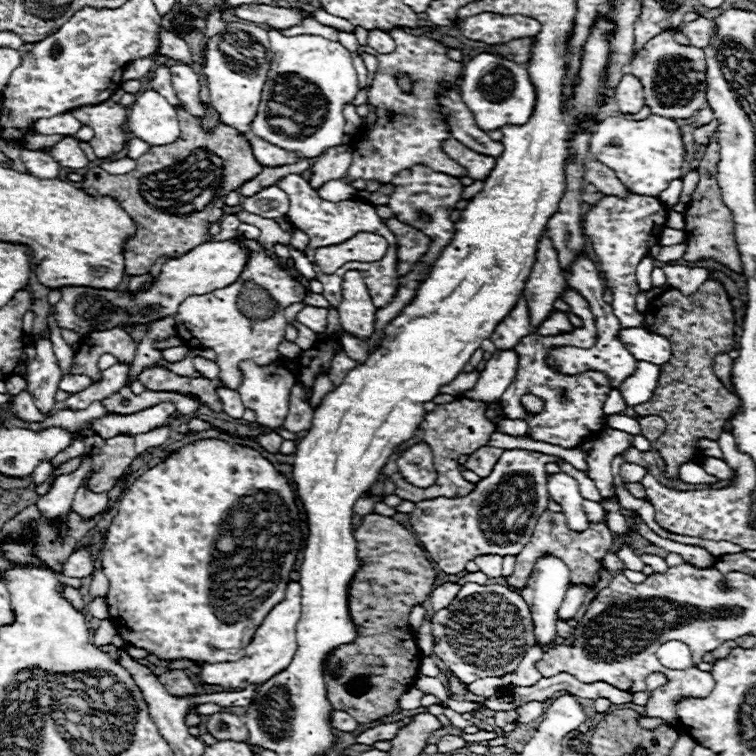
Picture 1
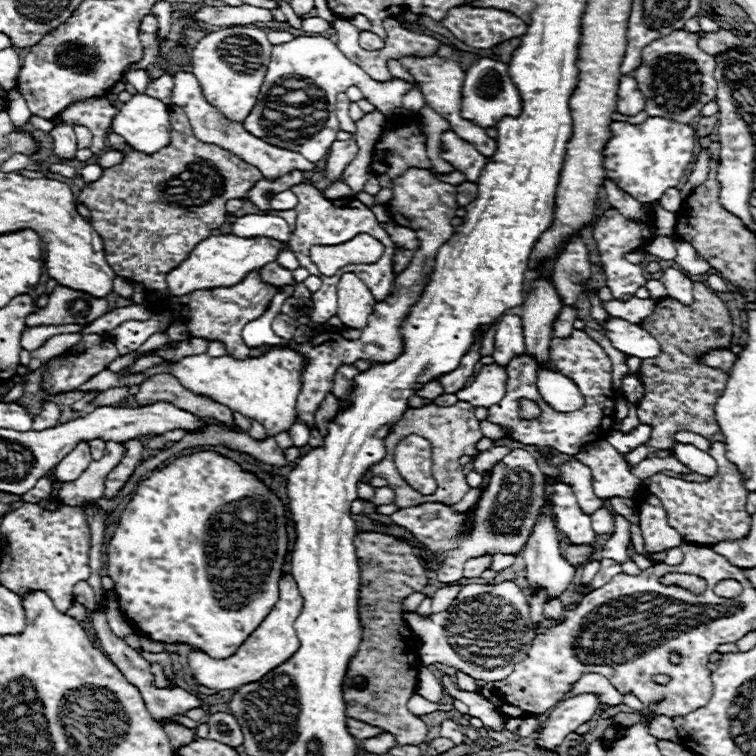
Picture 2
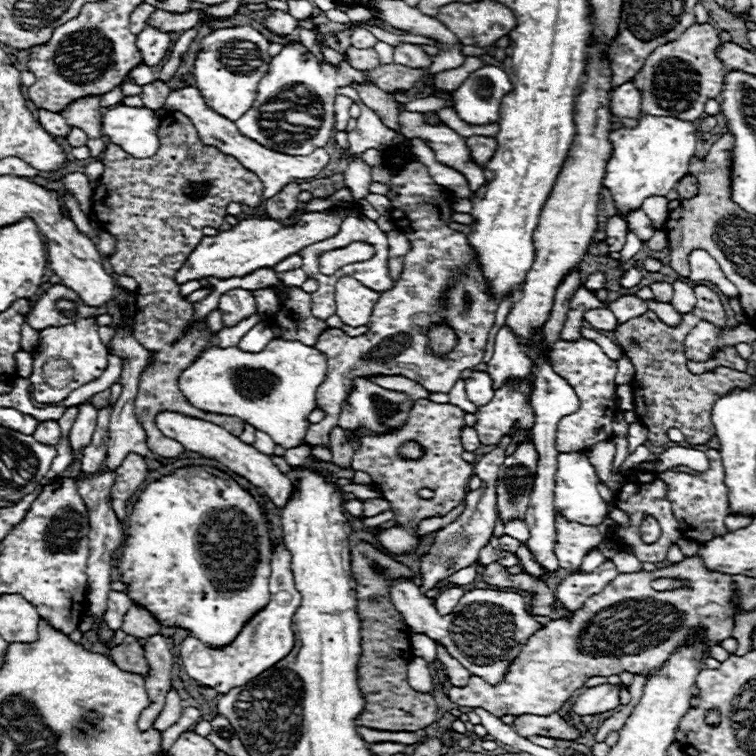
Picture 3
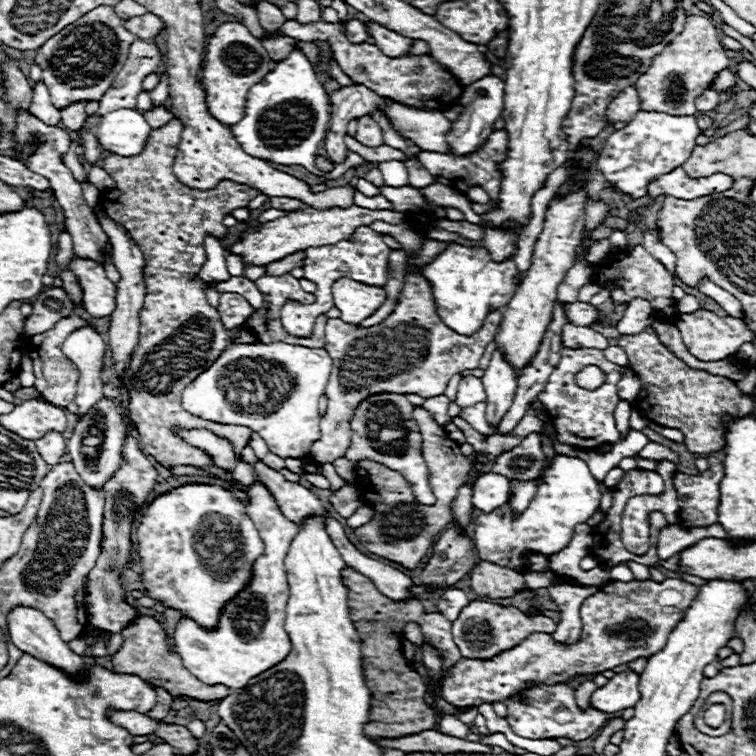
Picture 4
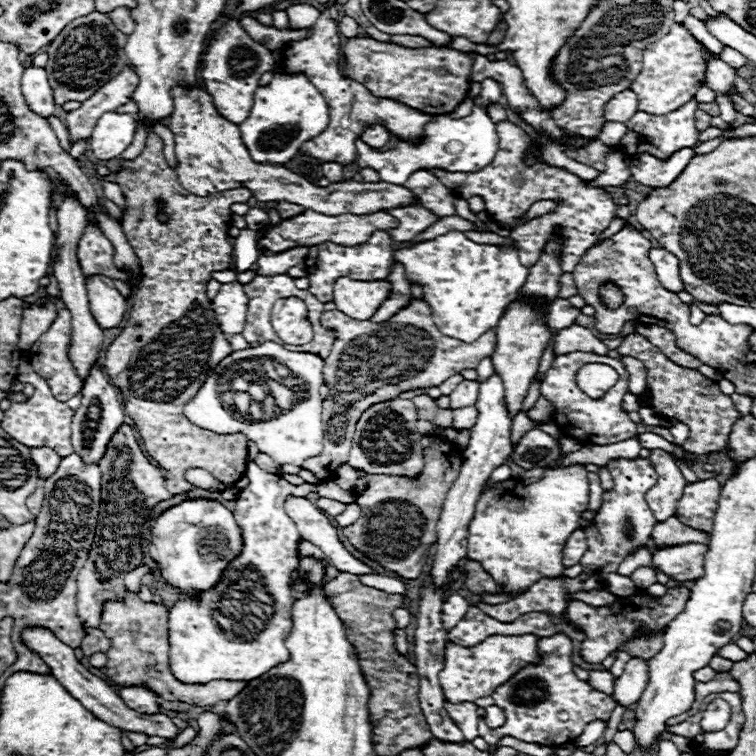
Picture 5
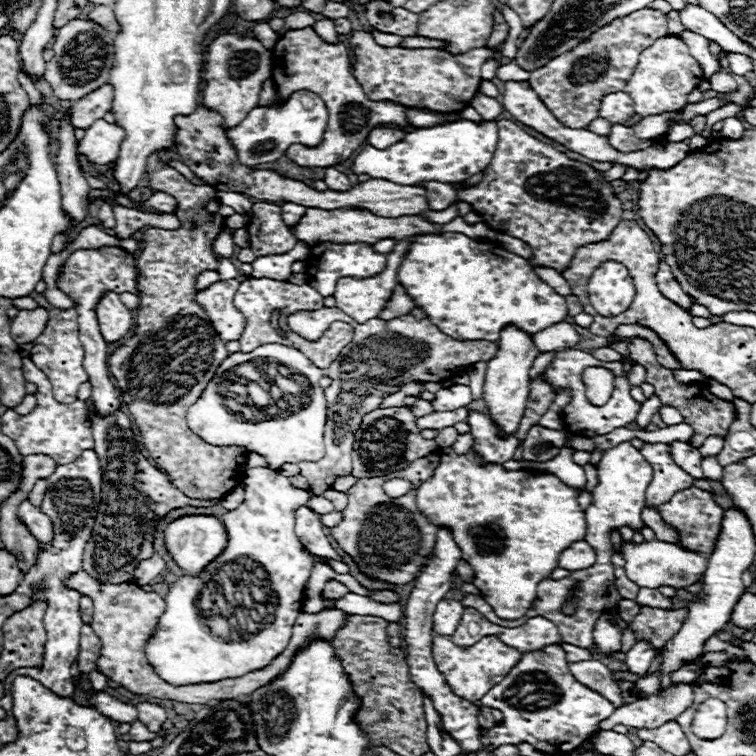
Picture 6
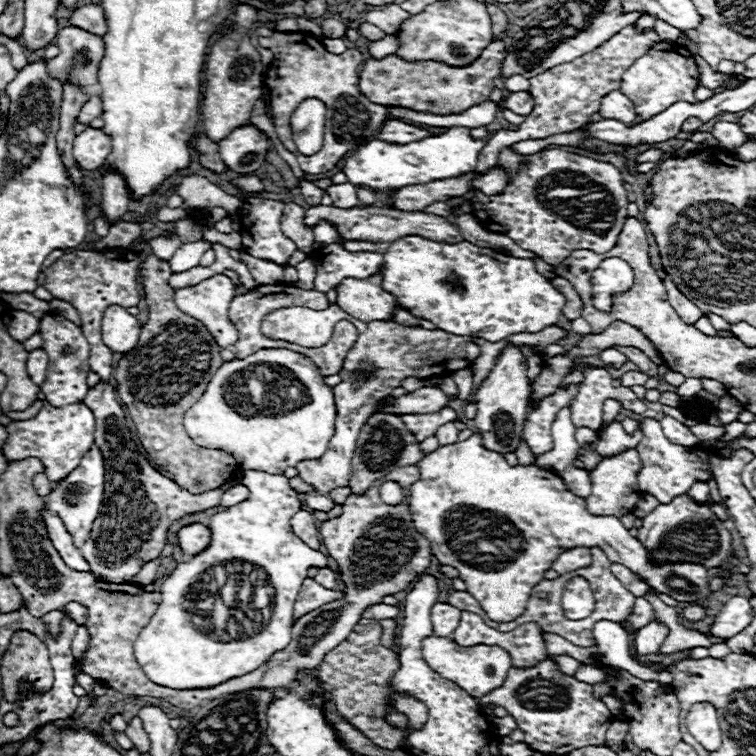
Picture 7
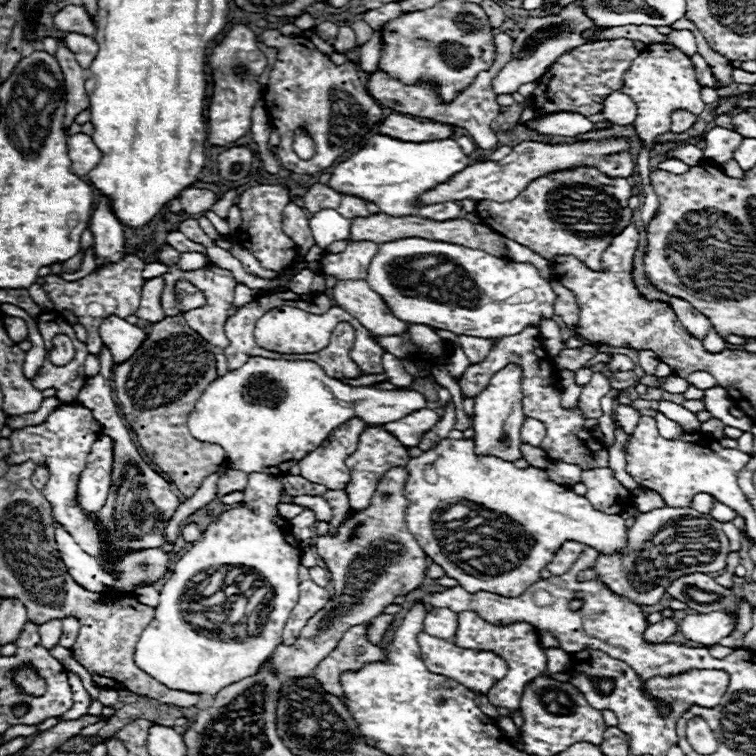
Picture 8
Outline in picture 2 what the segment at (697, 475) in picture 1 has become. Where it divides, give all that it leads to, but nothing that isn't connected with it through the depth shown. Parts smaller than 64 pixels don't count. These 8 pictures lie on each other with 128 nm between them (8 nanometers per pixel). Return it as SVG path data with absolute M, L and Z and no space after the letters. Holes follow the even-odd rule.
M668 456L668 458L646 458L640 464L636 464L634 468L630 468L630 474L640 478L640 480L646 480L652 474L662 472L662 470L672 470L676 474L692 474L692 470L688 466L684 466L682 462L678 462L674 456Z

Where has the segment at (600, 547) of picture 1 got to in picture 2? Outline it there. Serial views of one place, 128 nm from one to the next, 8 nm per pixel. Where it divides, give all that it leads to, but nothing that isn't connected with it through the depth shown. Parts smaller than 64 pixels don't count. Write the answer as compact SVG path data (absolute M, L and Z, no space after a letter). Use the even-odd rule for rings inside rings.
M558 530L558 540L560 540L560 550L564 554L564 558L572 564L572 566L580 566L586 564L588 560L592 560L594 556L594 546L586 544L586 546L570 546L570 540Z

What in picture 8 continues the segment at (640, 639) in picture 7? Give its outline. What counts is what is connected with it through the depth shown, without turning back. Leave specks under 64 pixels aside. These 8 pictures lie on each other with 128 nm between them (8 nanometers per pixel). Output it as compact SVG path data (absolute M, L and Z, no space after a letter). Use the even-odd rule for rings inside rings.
M662 618L656 624L650 624L644 632L646 642L666 642L666 638L674 636L678 632L678 624L672 618Z

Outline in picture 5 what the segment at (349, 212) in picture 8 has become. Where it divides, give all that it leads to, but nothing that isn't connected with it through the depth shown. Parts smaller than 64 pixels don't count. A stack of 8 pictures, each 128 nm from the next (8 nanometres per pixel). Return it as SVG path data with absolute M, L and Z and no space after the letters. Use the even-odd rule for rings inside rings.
M326 162L322 164L322 172L330 182L340 182L342 180L342 166L336 162Z

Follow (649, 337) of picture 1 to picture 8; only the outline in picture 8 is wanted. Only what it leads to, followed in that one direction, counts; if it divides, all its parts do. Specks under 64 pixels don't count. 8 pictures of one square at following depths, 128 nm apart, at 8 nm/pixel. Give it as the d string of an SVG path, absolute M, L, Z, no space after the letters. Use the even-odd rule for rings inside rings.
M400 238L394 242L384 242L380 244L380 250L368 268L366 280L400 320L450 330L454 334L476 338L506 338L522 332L526 326L538 328L544 318L554 318L556 294L550 282L542 278L532 264L512 262L510 258L498 258L484 250L466 248L460 244L424 238Z

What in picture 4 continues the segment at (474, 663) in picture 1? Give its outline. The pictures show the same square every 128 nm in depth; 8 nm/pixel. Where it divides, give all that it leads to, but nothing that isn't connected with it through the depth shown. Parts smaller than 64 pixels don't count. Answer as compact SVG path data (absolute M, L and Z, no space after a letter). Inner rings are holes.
M328 518L326 530L328 530L332 542L336 544L338 552L342 554L346 566L352 566L352 568L356 568L358 572L362 572L364 576L368 576L382 594L386 594L386 596L388 596L390 600L394 600L394 602L404 602L404 600L416 598L414 594L410 594L410 588L414 586L412 578L406 576L404 572L388 566L388 564L382 564L382 562L372 560L370 556L362 554L362 552L348 540L348 536L346 536L346 532L344 532L344 528L340 526L338 520ZM470 600L470 604L462 610L462 614L452 624L452 638L462 654L462 658L474 658L474 660L488 660L498 656L500 652L506 652L518 642L522 642L532 632L546 632L552 634L556 630L556 622L546 616L526 616L522 610L518 610L512 604L494 604L490 600Z

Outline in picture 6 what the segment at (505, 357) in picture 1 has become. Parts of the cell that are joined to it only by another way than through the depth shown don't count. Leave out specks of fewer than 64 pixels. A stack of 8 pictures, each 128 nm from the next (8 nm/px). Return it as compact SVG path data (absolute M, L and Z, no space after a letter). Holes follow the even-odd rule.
M456 384L444 390L436 392L436 400L432 400L436 410L456 410L456 408L464 408L472 402L472 390L470 386L464 384Z

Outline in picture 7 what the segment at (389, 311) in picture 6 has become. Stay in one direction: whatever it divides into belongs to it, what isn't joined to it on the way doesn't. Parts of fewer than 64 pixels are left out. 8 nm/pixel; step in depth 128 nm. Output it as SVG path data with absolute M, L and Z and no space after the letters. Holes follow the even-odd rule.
M396 306L394 308L394 320L398 324L406 324L406 326L418 326L418 318L414 318L406 308L402 306Z

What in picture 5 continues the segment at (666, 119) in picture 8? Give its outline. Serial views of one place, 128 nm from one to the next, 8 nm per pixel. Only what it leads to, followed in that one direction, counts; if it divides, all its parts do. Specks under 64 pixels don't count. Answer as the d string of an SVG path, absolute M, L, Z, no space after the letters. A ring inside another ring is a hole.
M676 22L670 32L658 40L656 44L650 44L644 50L644 66L640 76L634 80L630 90L638 96L638 110L646 114L668 114L670 110L678 110L678 106L684 106L694 98L696 90L702 86L706 74L706 58L704 58L704 46L690 34L690 30Z

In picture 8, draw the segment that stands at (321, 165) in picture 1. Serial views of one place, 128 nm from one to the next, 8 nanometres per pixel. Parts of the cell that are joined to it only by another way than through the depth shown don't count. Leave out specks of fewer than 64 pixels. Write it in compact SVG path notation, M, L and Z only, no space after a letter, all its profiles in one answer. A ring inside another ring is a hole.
M390 114L382 124L380 124L380 132L384 136L390 138L398 138L398 140L406 140L406 142L426 142L426 140L442 140L442 138L450 138L452 130L448 124L440 124L440 122L420 122L416 118L410 116L402 116L402 114Z

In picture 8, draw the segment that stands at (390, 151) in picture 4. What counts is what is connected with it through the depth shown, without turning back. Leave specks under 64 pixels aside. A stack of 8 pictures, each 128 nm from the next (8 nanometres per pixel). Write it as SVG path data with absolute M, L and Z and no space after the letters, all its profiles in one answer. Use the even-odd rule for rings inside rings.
M572 168L572 170L558 170L530 182L530 186L526 186L526 190L522 190L522 194L510 202L498 204L492 200L480 200L476 204L476 216L484 226L504 234L514 242L520 242L522 246L530 248L532 252L540 254L546 260L552 260L554 256L572 254L582 262L586 262L592 270L600 270L600 258L606 246L610 246L612 238L630 224L632 218L632 210L628 208L630 196L632 192L626 178L608 178L606 174L594 168ZM594 212L602 212L606 216L592 218L590 214ZM580 220L598 224L598 230L594 232L568 230L568 226L574 228Z

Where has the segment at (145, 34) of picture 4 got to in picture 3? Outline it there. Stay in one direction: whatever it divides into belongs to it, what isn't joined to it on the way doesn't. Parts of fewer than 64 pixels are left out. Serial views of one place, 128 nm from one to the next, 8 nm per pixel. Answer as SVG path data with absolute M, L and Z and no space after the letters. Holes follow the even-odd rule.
M156 10L152 18L148 20L148 26L156 26L160 30L168 32L178 32L178 30L190 30L200 22L202 14L200 10L190 10L186 14L170 14L164 10Z

